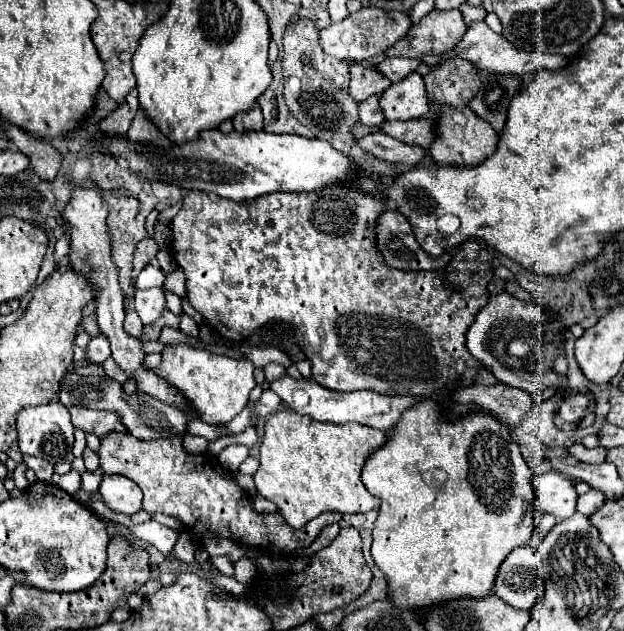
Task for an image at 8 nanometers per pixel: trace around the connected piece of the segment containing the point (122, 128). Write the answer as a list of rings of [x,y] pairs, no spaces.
[[[133,90],[115,112],[111,112],[107,118],[99,122],[99,132],[105,136],[125,136],[137,110],[139,110],[137,90]]]

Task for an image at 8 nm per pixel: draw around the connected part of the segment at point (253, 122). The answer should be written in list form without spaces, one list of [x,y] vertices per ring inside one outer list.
[[[253,106],[249,112],[237,114],[233,118],[233,124],[235,124],[235,132],[259,132],[259,130],[263,130],[261,108]]]

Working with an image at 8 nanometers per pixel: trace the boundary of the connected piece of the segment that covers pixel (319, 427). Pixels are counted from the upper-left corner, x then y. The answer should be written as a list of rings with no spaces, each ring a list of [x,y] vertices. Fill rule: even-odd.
[[[283,408],[271,414],[265,420],[265,436],[261,442],[261,466],[253,474],[257,492],[273,502],[279,508],[279,514],[291,528],[301,528],[315,516],[323,512],[339,512],[339,514],[355,514],[355,512],[369,512],[379,508],[379,498],[367,492],[361,482],[361,468],[369,454],[385,444],[387,434],[357,422],[349,422],[343,426],[335,426],[329,422],[317,422],[309,416],[301,416],[295,410]]]

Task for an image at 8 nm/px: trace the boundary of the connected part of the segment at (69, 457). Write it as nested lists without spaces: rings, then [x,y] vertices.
[[[49,402],[45,406],[33,406],[19,412],[17,418],[17,432],[19,432],[19,450],[23,454],[31,454],[37,458],[47,460],[49,464],[59,462],[73,462],[73,432],[75,426],[71,424],[69,412],[59,402]]]

